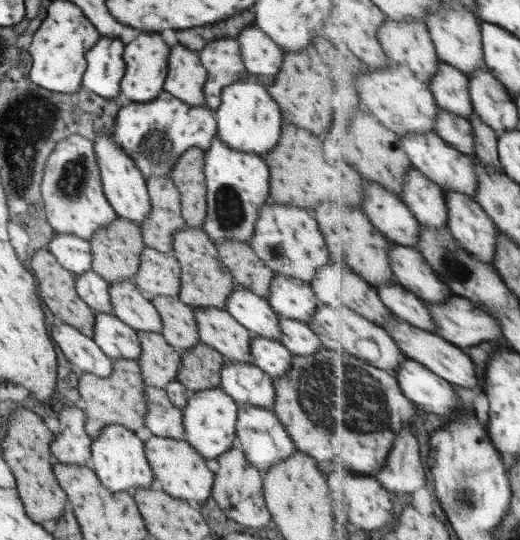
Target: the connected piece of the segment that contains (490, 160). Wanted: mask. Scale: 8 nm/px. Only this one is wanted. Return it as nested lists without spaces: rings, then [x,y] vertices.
[[[476,112],[471,115],[469,120],[471,124],[473,124],[477,157],[479,157],[487,167],[491,167],[495,173],[497,173],[497,171],[504,171],[498,152],[499,134],[493,127],[489,127]]]

